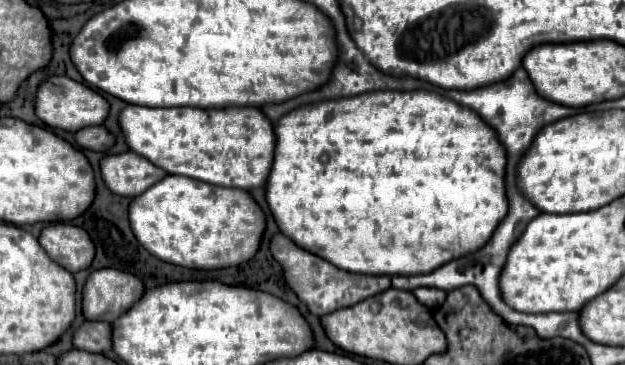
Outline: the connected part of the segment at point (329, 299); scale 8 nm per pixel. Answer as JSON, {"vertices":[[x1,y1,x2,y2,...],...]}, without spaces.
{"vertices":[[276,234,272,238,270,250,272,250,272,256,284,266,286,280,288,280,290,288,296,292,296,296,302,302,308,304,310,312,316,316,324,316,334,310,354,306,354,304,358,304,370,296,376,296,392,286,390,276,368,276,368,274,354,274,354,272,340,270,334,264,322,260,320,256,306,252,304,248,294,244,290,238,286,238,284,234]]}

